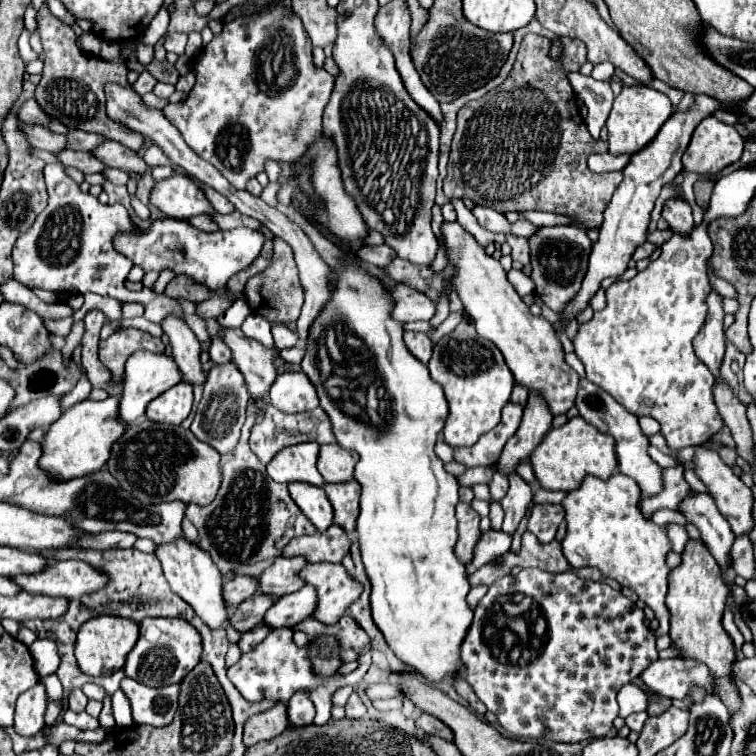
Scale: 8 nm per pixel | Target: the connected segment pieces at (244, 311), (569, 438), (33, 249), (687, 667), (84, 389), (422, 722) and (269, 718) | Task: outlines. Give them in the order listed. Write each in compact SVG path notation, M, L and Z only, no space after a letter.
M239 298L233 302L233 306L218 317L219 323L224 328L241 327L244 320L251 313L249 306L245 306L245 300Z
M581 416L567 420L563 426L547 432L543 442L531 452L531 466L537 482L545 490L575 490L587 474L607 480L615 470L615 454L613 454L613 438L601 434L597 428L589 426Z
M61 164L45 166L45 184L49 194L47 208L37 216L35 224L21 234L13 246L13 278L31 288L43 288L51 292L67 294L99 294L111 296L121 302L141 302L145 306L145 318L159 324L169 312L183 316L181 306L165 294L155 294L153 288L143 292L131 292L125 288L125 281L133 262L115 250L115 236L119 232L139 230L123 204L101 204L89 192L81 192L79 184L65 174Z
M671 658L651 662L641 674L643 682L657 694L667 698L687 698L695 688L713 692L715 680L705 664L687 658Z
M83 374L83 376L81 376L81 382L79 382L69 394L63 396L63 408L67 410L67 408L71 408L71 406L77 404L77 402L87 400L87 398L89 398L89 392L91 392L91 384L89 384L87 376Z
M421 714L421 716L415 720L415 724L417 724L417 728L421 728L421 730L427 732L427 734L441 736L441 738L445 738L445 740L449 740L449 742L453 740L451 728L445 726L439 718L435 718L435 716L431 716L431 714Z
M277 702L273 708L253 714L245 722L245 732L243 732L243 742L245 746L253 746L255 742L269 740L279 736L283 730L289 728L289 716L287 716L287 706L283 702Z

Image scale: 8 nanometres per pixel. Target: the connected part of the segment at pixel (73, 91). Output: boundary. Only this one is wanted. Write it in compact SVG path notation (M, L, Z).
M43 4L37 12L37 24L39 24L39 34L41 34L41 44L43 44L43 54L45 54L45 68L41 82L35 88L35 100L39 106L55 120L61 120L63 124L71 128L79 128L85 132L97 132L103 134L109 140L117 140L123 146L131 150L141 150L145 144L145 136L141 132L135 132L121 122L111 120L105 114L105 84L115 82L121 84L123 88L131 88L127 82L127 70L125 66L115 66L99 56L85 54L77 46L77 36L71 26L63 24L59 18L55 18L49 10L47 4Z

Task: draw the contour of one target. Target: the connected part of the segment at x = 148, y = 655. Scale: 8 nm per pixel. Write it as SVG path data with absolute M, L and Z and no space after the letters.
M145 618L139 622L139 640L127 656L125 676L145 684L145 686L165 686L179 684L189 670L193 670L201 660L201 634L181 618Z

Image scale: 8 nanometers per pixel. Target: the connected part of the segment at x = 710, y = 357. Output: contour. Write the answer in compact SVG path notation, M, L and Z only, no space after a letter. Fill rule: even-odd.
M713 290L707 300L707 316L705 324L701 326L699 334L693 338L693 348L699 360L713 372L717 378L723 364L725 354L725 334L723 334L723 308L721 308L721 296Z

